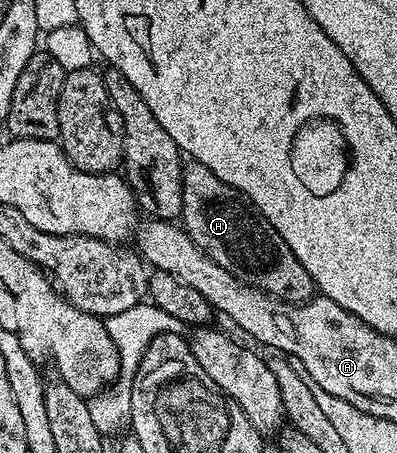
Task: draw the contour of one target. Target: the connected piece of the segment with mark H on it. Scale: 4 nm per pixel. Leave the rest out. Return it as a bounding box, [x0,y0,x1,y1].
[180,160,315,305]

